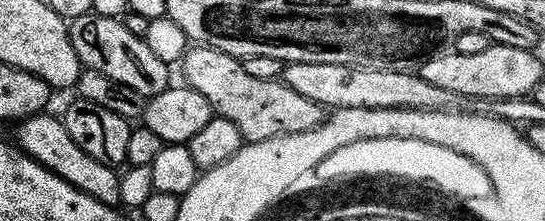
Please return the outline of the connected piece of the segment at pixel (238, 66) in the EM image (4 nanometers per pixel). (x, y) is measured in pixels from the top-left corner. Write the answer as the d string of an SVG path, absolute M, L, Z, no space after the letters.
M192 45L184 52L183 65L183 82L202 93L202 97L210 101L215 114L234 121L245 143L314 129L326 118L325 108L321 104L310 101L310 97L302 97L302 93L290 89L290 85L280 79L253 77L246 73L243 62L235 55L227 55L213 47Z

